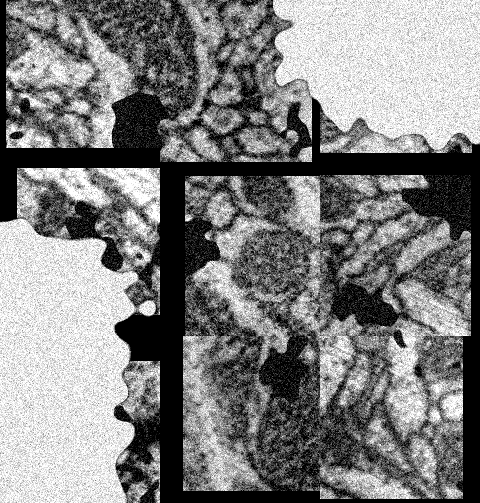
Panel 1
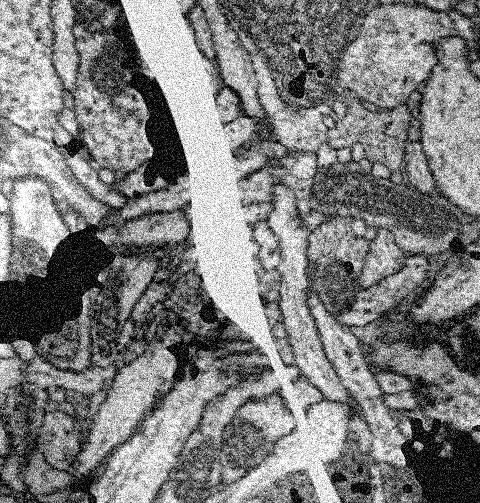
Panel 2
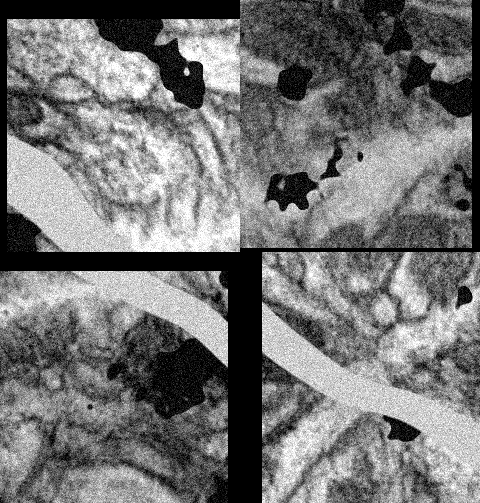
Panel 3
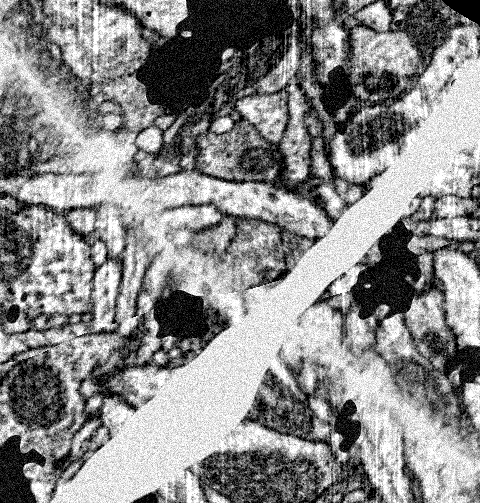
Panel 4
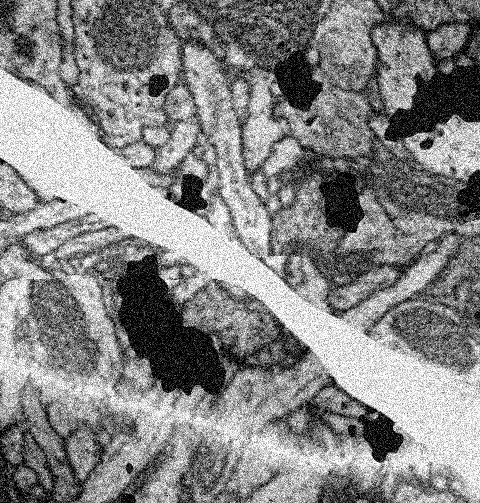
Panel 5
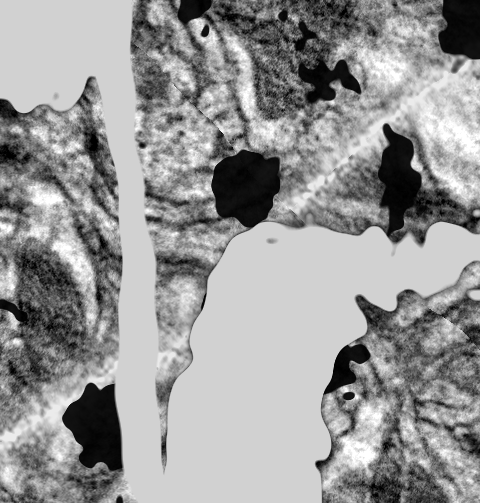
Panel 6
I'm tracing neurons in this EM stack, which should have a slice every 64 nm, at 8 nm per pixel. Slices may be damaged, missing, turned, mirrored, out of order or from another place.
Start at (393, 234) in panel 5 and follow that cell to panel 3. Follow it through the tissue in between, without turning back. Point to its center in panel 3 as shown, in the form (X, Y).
(221, 416)

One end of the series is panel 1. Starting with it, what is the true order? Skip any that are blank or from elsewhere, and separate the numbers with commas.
1, 3, 6, 2, 4, 5

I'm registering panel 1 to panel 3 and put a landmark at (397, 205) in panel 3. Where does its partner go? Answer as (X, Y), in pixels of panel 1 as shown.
(312, 238)

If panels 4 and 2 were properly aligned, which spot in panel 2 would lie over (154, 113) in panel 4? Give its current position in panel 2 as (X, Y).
(348, 146)

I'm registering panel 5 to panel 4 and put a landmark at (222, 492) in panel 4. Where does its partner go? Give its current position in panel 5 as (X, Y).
(28, 289)

